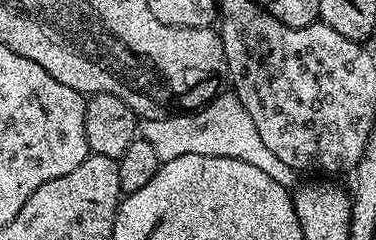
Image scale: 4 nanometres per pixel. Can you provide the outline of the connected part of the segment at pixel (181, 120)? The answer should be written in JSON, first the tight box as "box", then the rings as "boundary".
{"box":[138,92,297,188],"boundary":[[[223,92],[205,106],[190,112],[172,112],[161,118],[145,118],[138,123],[138,133],[157,152],[160,163],[177,160],[177,156],[221,156],[229,160],[245,160],[253,168],[273,176],[277,184],[291,188],[296,185],[297,171],[284,164],[261,141],[257,127],[245,112],[245,104],[233,92]]]}

